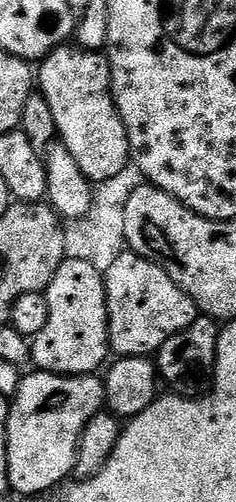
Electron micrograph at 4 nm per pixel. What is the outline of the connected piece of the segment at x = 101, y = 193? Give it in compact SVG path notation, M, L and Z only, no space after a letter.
M134 163L128 164L126 170L117 177L109 178L94 186L94 205L85 218L72 219L65 226L66 253L73 260L89 261L108 268L127 247L125 237L125 206L139 187L146 186L146 179L140 167Z

